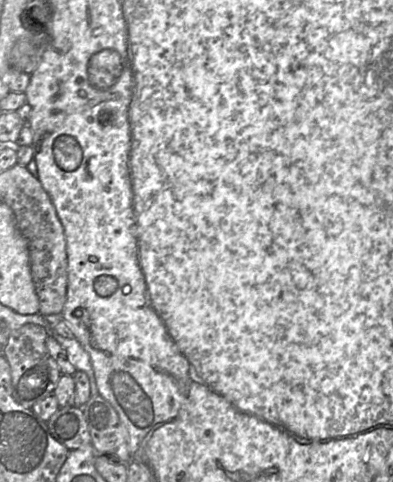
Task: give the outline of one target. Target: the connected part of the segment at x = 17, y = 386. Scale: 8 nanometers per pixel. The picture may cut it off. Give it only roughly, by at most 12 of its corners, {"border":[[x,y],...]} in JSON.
{"border":[[13,330],[1,349],[23,407],[54,393],[62,375],[49,330]]}

